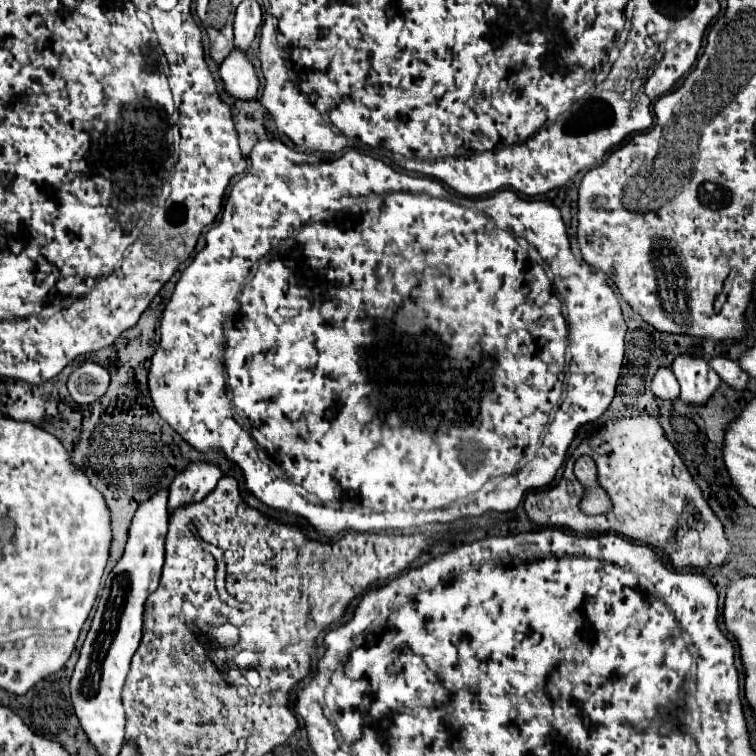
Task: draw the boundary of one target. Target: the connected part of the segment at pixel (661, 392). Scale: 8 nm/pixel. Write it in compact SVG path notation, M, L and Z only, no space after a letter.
M664 366L658 368L658 372L652 378L652 392L656 396L668 398L668 400L676 400L678 398L680 388L678 388L678 380L676 380L672 368L664 368Z

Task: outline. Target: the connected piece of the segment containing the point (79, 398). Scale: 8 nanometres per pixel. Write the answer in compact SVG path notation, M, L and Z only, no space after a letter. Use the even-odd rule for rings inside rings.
M84 362L68 378L68 392L78 404L90 404L98 400L110 386L108 368L96 362Z

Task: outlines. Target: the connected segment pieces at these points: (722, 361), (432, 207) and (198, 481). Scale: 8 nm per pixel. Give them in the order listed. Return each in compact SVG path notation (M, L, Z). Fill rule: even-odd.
M716 356L710 360L710 366L718 372L718 376L734 386L734 388L744 388L748 382L748 374L740 368L740 364L736 360L730 360L728 356Z
M260 140L254 148L252 148L252 154L250 154L250 170L244 178L240 178L232 190L230 190L230 196L226 198L226 204L224 204L224 210L222 210L222 218L220 222L210 228L210 232L206 234L206 248L200 250L194 258L194 262L182 272L176 288L174 288L174 294L170 298L170 302L166 304L164 308L164 314L162 314L162 322L160 322L160 348L154 352L152 356L152 366L150 366L150 374L148 374L148 388L150 388L150 396L154 400L154 406L158 410L158 414L190 444L194 446L196 450L200 452L208 452L208 450L222 450L226 454L226 458L230 458L232 462L236 462L242 472L244 472L244 478L246 478L246 488L256 496L260 498L264 504L276 508L276 510L284 510L288 514L294 514L296 518L302 518L306 520L310 526L314 526L320 534L324 536L334 536L338 532L344 532L344 530L356 530L356 532L368 532L368 530L398 530L398 528L406 528L406 526L412 526L412 524L426 524L426 522L454 522L454 520L460 520L460 518L470 518L470 516L480 516L484 512L510 512L514 510L524 494L528 490L538 490L538 488L544 488L552 482L554 474L558 472L558 468L562 466L564 462L564 456L566 456L566 450L570 446L570 440L574 436L574 430L578 430L578 426L586 424L586 422L596 422L604 412L606 408L610 406L612 398L614 398L614 390L616 390L616 382L620 378L620 370L622 370L622 362L624 362L624 334L626 334L626 322L622 318L622 310L620 310L620 302L614 294L614 290L608 286L608 278L604 272L598 272L594 268L590 268L588 264L576 260L576 256L572 254L570 250L570 240L568 240L568 234L564 230L564 220L558 207L556 207L549 200L528 200L528 198L522 198L518 196L516 192L512 190L506 190L506 192L496 192L494 196L486 196L486 198L466 198L466 196L458 196L458 192L446 188L442 184L442 190L448 192L450 196L440 196L440 182L432 180L432 178L426 178L426 176L410 176L406 172L398 172L394 170L392 166L384 164L382 160L376 160L372 156L366 156L366 154L360 154L356 150L348 150L346 154L342 154L340 158L336 160L316 160L312 158L312 154L304 154L304 152L296 152L292 148L288 148L286 144L282 144L280 140ZM314 288L322 288L326 290L326 294L320 296L320 302L316 302L312 298L314 294ZM230 310L234 310L234 324L228 326L227 317L230 314ZM568 346L569 351L572 354L572 360L570 360L570 380L568 380L568 390L566 390L566 396L564 400L560 402L560 406L552 412L552 408L556 406L556 402L560 400L560 394L562 394L562 378L564 378L564 350ZM226 370L228 370L228 390L232 392L232 404L234 408L238 410L238 416L240 416L240 424L234 420L234 408L230 408L230 396L226 396ZM250 434L252 438L256 440L256 444L268 452L272 464L262 464L262 460L258 460L258 456L254 456L254 440L250 440ZM524 448L530 448L534 454L528 462L524 462L520 468L520 458L522 458L522 452ZM308 494L314 494L318 500L314 502L312 498L308 498Z
M196 460L186 468L186 472L180 472L172 484L170 484L170 498L168 498L168 510L202 500L210 490L214 490L216 482L222 478L222 470L218 464L210 460Z

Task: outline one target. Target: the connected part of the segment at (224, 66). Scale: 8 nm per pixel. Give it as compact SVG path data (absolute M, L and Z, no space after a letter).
M232 48L230 56L226 56L226 60L220 64L220 78L224 80L226 92L236 98L250 100L258 94L258 74L246 52Z

